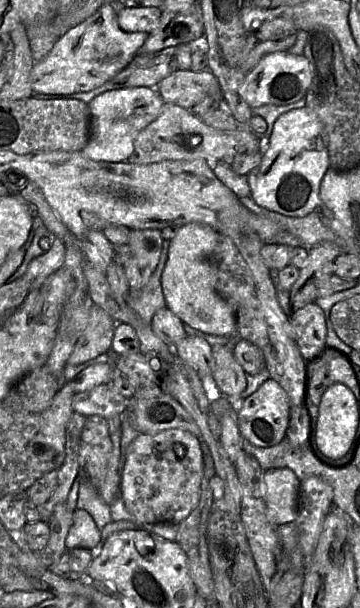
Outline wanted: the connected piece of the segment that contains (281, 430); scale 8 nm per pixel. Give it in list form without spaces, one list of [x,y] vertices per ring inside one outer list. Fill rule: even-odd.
[[[271,377],[237,404],[238,427],[241,436],[258,447],[271,447],[285,437],[290,421],[290,401],[282,386]]]

